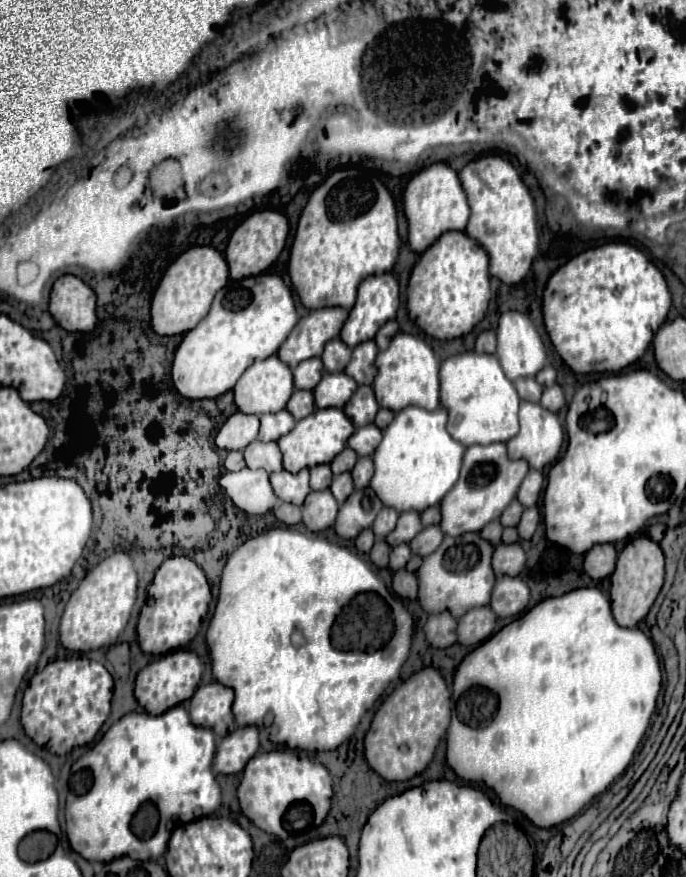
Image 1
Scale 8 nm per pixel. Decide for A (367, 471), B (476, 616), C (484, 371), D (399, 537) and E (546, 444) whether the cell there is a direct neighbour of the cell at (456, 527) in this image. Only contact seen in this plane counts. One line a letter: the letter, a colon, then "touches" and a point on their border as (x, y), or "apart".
A: apart
B: apart
C: touches (485, 444)
D: apart
E: touches (518, 458)

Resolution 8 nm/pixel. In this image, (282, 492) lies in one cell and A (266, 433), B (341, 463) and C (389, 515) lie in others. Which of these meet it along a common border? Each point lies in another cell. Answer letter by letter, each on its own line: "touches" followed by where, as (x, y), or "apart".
A: apart
B: apart
C: apart

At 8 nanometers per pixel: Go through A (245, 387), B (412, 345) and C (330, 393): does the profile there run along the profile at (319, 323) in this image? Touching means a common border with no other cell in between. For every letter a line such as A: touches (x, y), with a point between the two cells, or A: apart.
A: touches (283, 362)
B: apart
C: apart

